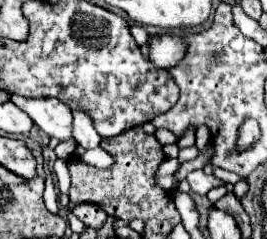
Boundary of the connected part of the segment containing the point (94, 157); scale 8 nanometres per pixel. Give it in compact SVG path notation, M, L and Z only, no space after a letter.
M77 147L75 155L85 157L89 165L95 165L95 167L101 167L101 169L109 169L109 167L113 165L113 163L111 163L113 157L111 157L107 151L103 151L101 147L97 147L97 149L87 149L87 151L81 149L81 147Z

